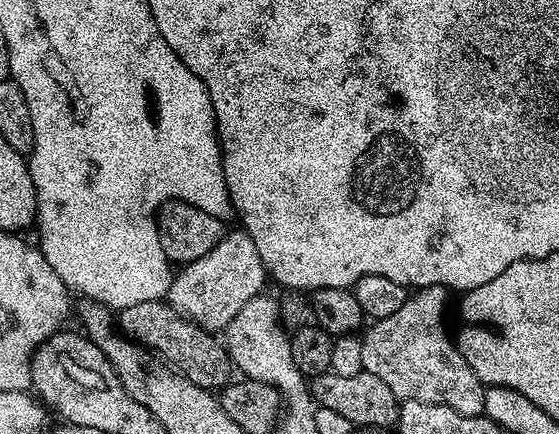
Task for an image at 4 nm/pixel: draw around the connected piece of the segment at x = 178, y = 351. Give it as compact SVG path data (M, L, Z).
M163 300L137 302L137 306L122 309L117 316L117 328L122 335L140 343L172 369L178 370L189 382L208 390L222 390L232 383L233 365L226 347L214 335L178 315Z

